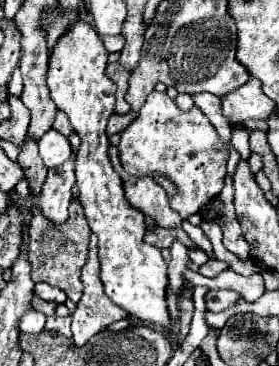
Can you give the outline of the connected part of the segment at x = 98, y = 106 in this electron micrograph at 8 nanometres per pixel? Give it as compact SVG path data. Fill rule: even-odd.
M76 21L76 25L72 25L72 31L60 37L56 43L50 55L46 81L52 101L60 111L68 115L70 125L82 141L74 167L76 187L88 225L98 237L98 257L102 265L100 279L104 283L106 295L136 319L148 325L170 327L174 321L168 317L166 309L168 265L164 263L158 247L144 243L144 213L128 205L124 191L120 189L120 177L108 159L110 143L106 137L106 121L114 111L116 83L104 75L106 59L108 51L104 49L100 35L86 21Z

